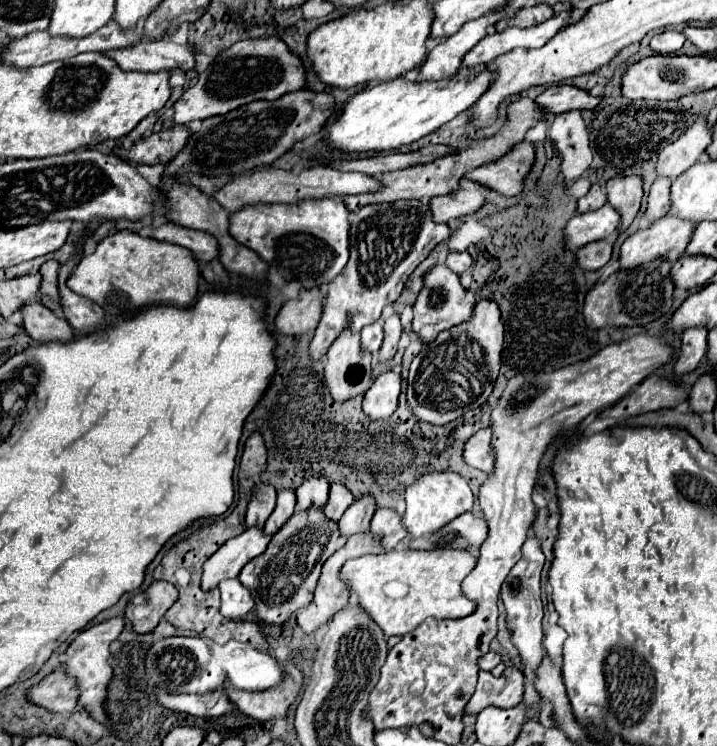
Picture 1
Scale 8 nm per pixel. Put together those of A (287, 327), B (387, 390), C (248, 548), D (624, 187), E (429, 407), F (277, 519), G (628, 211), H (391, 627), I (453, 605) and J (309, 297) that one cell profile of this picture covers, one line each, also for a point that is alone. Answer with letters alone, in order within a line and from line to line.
A J
B
C
D G
E
F
H I

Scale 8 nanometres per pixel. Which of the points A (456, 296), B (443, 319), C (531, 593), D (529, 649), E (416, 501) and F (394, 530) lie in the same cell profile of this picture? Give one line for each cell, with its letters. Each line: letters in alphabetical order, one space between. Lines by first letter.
A B
C D
E
F

